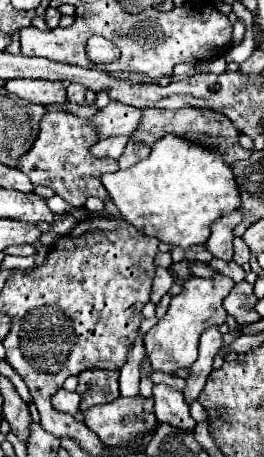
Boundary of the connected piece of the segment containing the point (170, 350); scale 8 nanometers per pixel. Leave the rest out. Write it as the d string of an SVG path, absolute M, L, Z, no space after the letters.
M215 273L215 279L191 277L183 285L183 291L171 299L165 317L145 335L145 349L155 371L173 373L179 367L191 367L195 363L201 333L213 325L223 325L227 321L227 313L223 311L221 301L227 297L233 285L235 281L221 273Z

